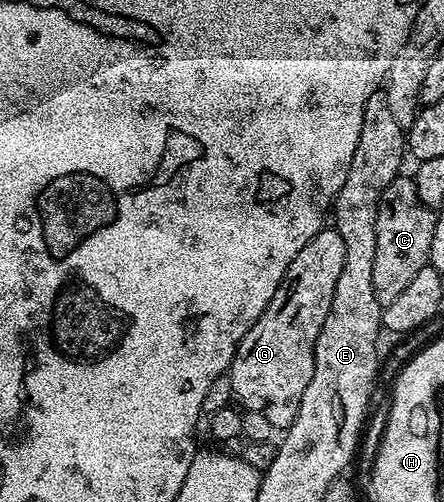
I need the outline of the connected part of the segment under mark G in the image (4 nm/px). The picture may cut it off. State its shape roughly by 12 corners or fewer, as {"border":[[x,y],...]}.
{"border":[[321,228],[232,359],[233,397],[298,418],[346,242]]}

